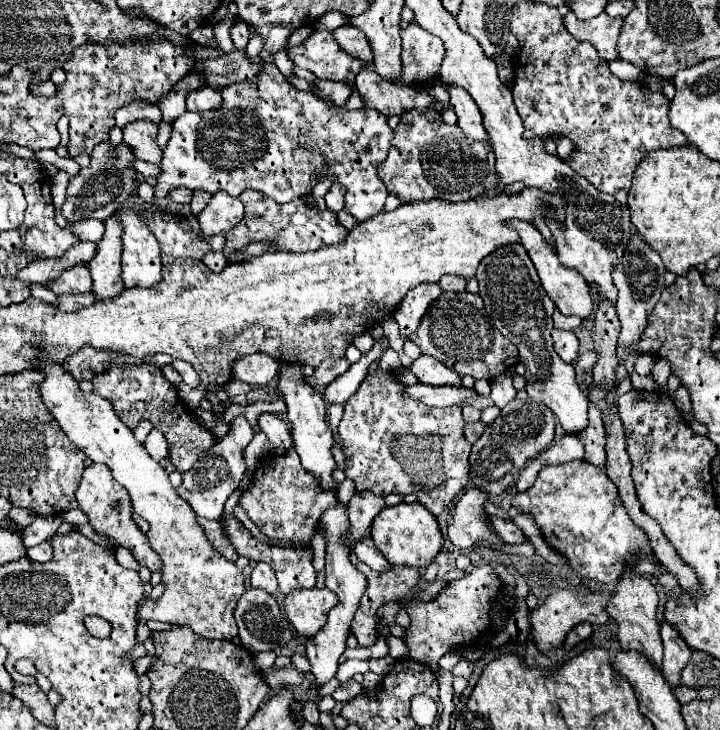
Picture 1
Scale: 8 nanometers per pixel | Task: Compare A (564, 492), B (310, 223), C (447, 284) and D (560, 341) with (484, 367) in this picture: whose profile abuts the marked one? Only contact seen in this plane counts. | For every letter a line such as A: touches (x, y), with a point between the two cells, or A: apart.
A: apart
B: apart
C: touches (454, 291)
D: apart

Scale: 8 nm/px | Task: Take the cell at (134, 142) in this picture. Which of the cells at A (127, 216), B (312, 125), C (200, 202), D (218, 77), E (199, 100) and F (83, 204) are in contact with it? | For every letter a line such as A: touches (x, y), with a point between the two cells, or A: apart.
A: apart
B: touches (161, 156)
C: apart
D: apart
E: apart
F: touches (130, 150)

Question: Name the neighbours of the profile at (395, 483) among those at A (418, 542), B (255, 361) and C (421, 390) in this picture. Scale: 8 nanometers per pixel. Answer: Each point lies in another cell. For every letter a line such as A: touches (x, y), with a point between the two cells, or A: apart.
A: touches (426, 508)
B: apart
C: touches (424, 403)

